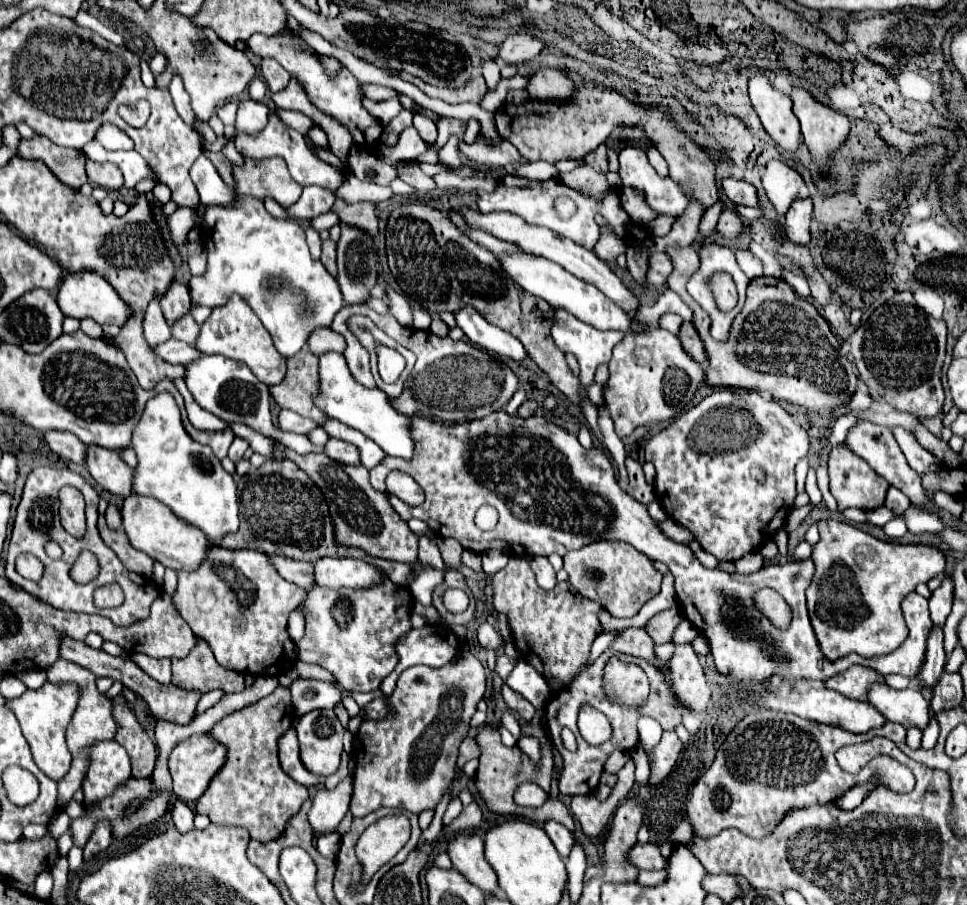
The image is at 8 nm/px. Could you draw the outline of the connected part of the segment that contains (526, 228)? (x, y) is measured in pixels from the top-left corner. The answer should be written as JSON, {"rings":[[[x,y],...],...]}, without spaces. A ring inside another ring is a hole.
{"rings":[[[461,206],[453,212],[461,212],[461,216],[465,216],[465,220],[469,220],[469,224],[473,224],[475,228],[481,228],[483,232],[489,232],[493,236],[499,236],[499,240],[505,240],[505,242],[511,242],[511,244],[517,244],[521,246],[525,252],[529,254],[535,254],[535,256],[543,256],[547,260],[553,260],[557,264],[561,264],[565,270],[569,270],[571,274],[575,274],[577,278],[597,286],[605,296],[609,296],[613,302],[617,302],[625,312],[629,312],[631,316],[631,326],[633,328],[639,328],[635,324],[635,312],[637,312],[637,298],[633,296],[633,292],[609,270],[609,266],[599,260],[595,256],[595,252],[591,250],[585,250],[583,246],[575,244],[573,240],[569,238],[563,238],[563,236],[557,236],[553,230],[545,228],[545,226],[531,226],[531,224],[525,224],[525,220],[521,220],[521,216],[517,214],[509,214],[509,212],[489,212],[489,214],[483,214],[483,212],[477,212],[475,208],[469,208],[469,206]]]}

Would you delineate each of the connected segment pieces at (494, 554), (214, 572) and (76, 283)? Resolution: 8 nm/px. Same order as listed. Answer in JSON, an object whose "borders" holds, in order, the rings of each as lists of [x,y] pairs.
{"borders":[[[[497,550],[483,552],[481,557],[482,569],[484,572],[487,572],[487,574],[495,574],[495,572],[499,572],[499,570],[507,564],[507,560],[509,560],[509,556],[507,556],[505,552],[497,552]]],[[[217,544],[209,546],[203,564],[193,572],[177,572],[179,584],[173,594],[173,604],[179,616],[189,624],[193,634],[201,636],[215,654],[215,660],[229,670],[243,674],[279,676],[289,670],[295,660],[295,642],[287,634],[287,618],[305,598],[305,590],[285,582],[277,570],[267,562],[267,556],[259,550],[227,550]]],[[[71,272],[61,278],[61,288],[57,290],[57,304],[65,316],[71,318],[93,318],[95,322],[103,324],[117,324],[123,326],[129,318],[127,304],[117,296],[117,292],[95,272]]]]}

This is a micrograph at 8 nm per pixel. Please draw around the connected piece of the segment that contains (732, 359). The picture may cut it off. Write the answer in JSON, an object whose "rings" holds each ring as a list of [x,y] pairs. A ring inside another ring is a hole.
{"rings":[[[693,246],[683,250],[667,250],[667,254],[673,258],[675,266],[667,284],[695,314],[693,324],[705,342],[709,356],[709,370],[705,370],[705,374],[713,386],[771,392],[777,400],[787,400],[813,412],[851,412],[849,400],[857,390],[859,376],[855,374],[849,358],[841,356],[839,338],[831,332],[829,322],[811,302],[801,298],[781,278],[753,278],[747,288],[745,308],[731,326],[729,342],[717,342],[713,336],[709,336],[709,316],[685,290],[689,276],[693,276],[693,272],[699,268],[699,254]]]}

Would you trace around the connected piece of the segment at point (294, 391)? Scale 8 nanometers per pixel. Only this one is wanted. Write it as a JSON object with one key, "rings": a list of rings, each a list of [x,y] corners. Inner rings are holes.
{"rings":[[[301,350],[293,358],[289,358],[289,370],[281,384],[269,386],[269,394],[273,400],[287,410],[295,410],[305,418],[315,422],[323,422],[325,414],[313,404],[313,394],[317,392],[317,362],[309,350]]]}

